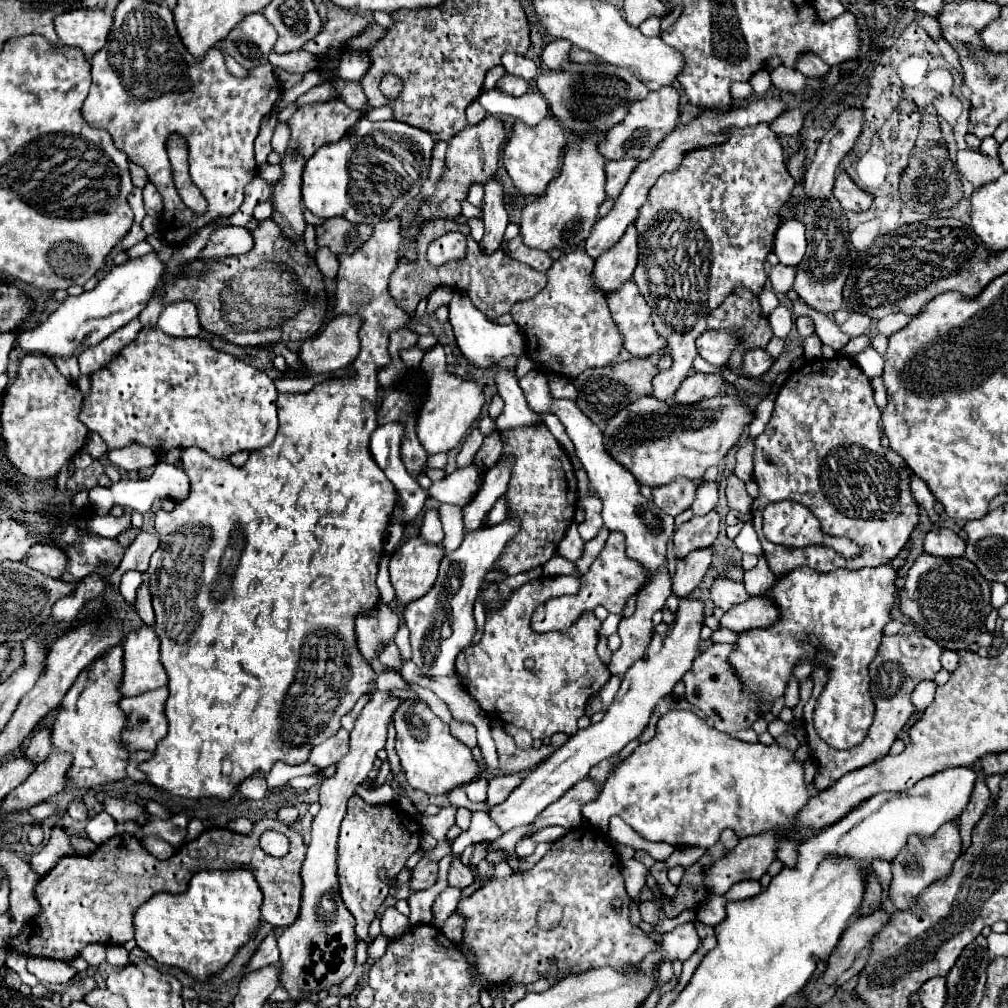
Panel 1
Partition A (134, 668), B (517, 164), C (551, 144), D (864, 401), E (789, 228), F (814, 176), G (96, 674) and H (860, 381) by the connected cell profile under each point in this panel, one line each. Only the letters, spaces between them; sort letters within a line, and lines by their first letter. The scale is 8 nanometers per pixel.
A
B C
D H
E
F
G

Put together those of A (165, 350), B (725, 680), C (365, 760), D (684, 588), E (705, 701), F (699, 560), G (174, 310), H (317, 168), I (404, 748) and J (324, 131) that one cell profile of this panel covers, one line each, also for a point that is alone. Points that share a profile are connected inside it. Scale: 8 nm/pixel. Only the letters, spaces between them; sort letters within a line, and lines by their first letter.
A
B E
C
D F
G
H
I
J

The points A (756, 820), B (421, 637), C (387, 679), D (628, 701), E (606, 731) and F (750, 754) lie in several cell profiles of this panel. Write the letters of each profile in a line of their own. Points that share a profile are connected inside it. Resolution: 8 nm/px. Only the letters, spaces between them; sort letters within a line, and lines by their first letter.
A F
B
C
D E

